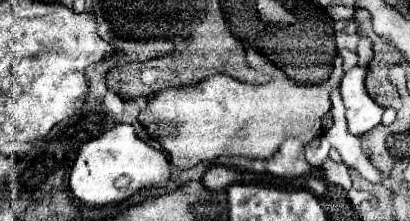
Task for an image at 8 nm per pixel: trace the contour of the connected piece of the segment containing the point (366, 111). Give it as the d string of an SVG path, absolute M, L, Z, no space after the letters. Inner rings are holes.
M354 66L348 70L340 84L340 96L346 106L346 122L348 130L354 136L360 136L372 128L376 128L382 120L384 108L378 106L364 88L366 70L360 66Z

